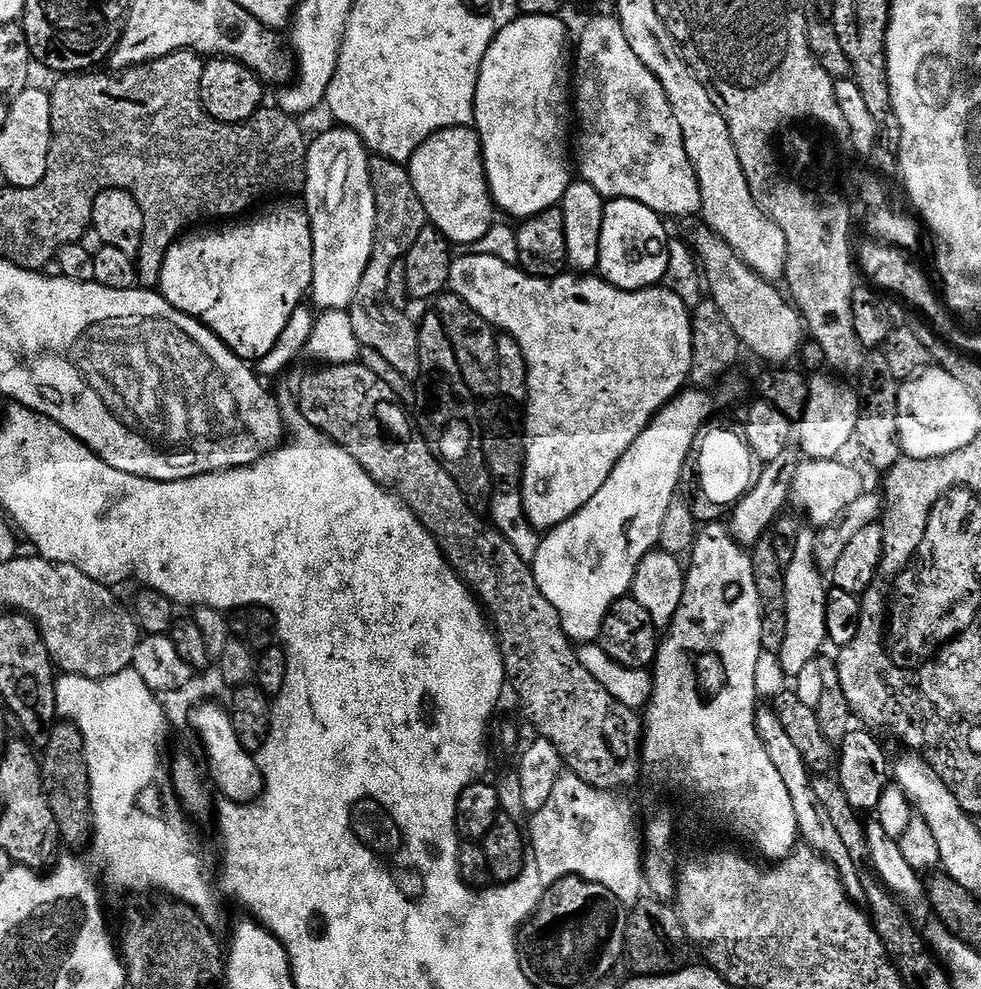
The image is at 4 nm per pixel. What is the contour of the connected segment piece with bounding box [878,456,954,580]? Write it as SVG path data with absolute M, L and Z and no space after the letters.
M905 456L898 457L899 459L892 462L887 469L887 474L884 480L883 493L886 495L888 505L883 511L882 527L884 531L883 538L883 553L879 564L879 575L888 577L889 580L895 579L903 571L905 571L911 562L915 559L917 550L925 538L925 530L927 522L934 512L934 506L937 504L940 496L944 492L951 491L954 487L950 483L950 474L944 466L944 459L935 460L914 459Z

